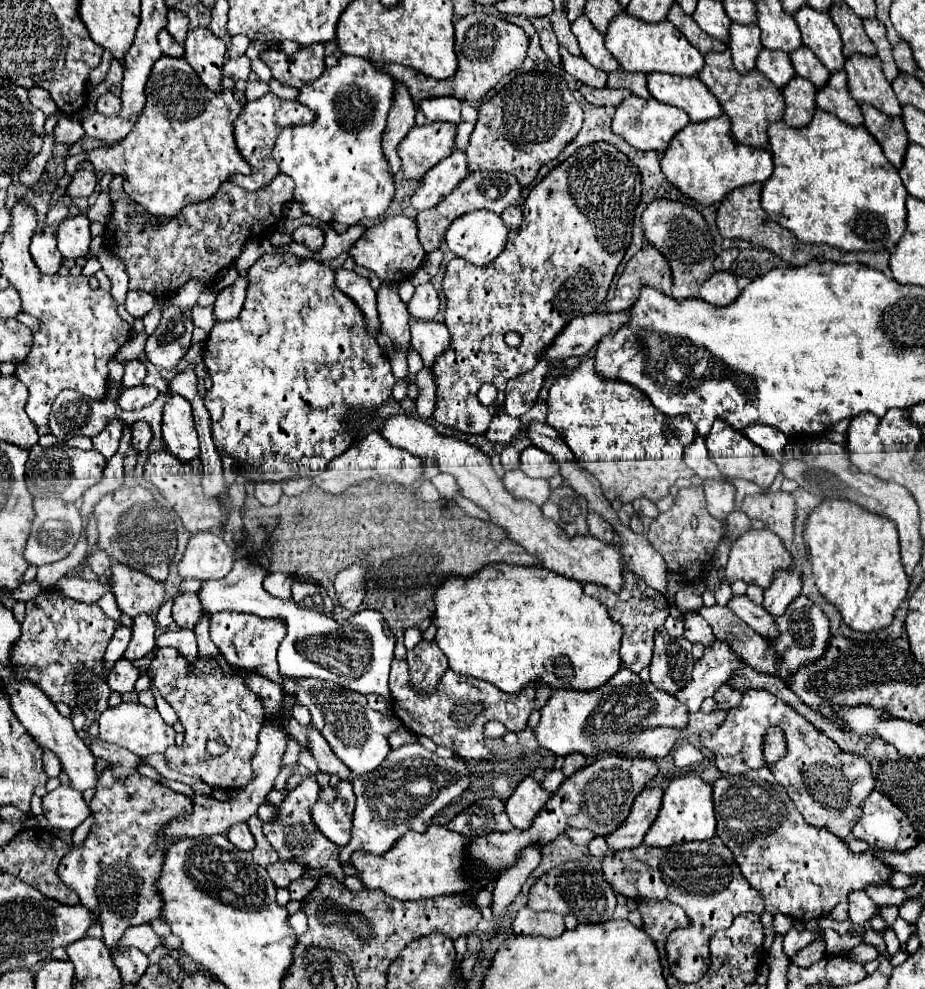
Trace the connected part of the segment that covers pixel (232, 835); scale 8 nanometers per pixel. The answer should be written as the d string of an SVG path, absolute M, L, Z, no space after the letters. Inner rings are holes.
M245 822L235 824L233 828L229 828L227 838L229 838L229 840L231 840L239 850L253 850L253 848L255 848L253 834L251 834L251 830L247 828L247 824L245 824Z

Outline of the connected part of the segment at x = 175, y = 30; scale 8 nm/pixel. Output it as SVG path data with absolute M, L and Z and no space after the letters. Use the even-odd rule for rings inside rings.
M169 8L169 12L167 12L167 30L179 44L185 44L185 36L187 36L187 30L189 30L189 18L183 12Z

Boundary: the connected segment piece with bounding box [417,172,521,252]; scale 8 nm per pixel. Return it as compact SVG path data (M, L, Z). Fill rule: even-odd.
M471 172L463 182L459 182L447 198L443 198L437 206L423 210L417 214L417 226L419 226L419 242L423 244L425 252L433 252L439 248L445 230L449 224L473 210L489 210L495 214L501 214L507 206L513 206L521 200L521 186L515 176L509 176L507 172Z

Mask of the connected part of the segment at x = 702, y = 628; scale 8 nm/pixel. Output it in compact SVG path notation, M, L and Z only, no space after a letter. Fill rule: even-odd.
M697 610L683 612L683 624L685 624L685 638L689 642L699 642L699 644L711 644L713 642L713 630L711 626L699 616Z

